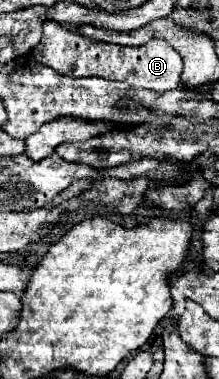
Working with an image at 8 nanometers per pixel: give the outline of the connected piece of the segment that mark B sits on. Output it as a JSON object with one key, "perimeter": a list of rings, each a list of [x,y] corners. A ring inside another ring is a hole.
{"perimeter":[[[45,22],[43,24],[43,38],[33,48],[33,58],[41,64],[47,64],[59,74],[67,74],[73,78],[87,78],[87,76],[101,76],[107,80],[127,82],[135,88],[149,88],[155,92],[173,90],[173,86],[179,86],[181,76],[181,56],[165,42],[151,40],[143,46],[129,48],[119,44],[107,44],[97,42],[93,38],[85,38],[77,34],[75,30],[67,30],[65,26],[57,26],[57,22]]]}

